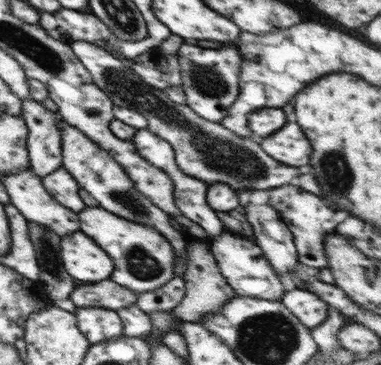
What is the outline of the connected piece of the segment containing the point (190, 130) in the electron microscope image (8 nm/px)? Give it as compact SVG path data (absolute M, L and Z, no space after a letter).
M76 41L70 44L70 48L90 73L94 83L110 97L113 106L126 107L140 113L146 118L148 131L166 139L172 145L177 166L184 174L204 183L226 183L236 191L272 189L288 185L300 175L296 167L286 167L268 157L252 139L228 131L220 125L221 122L204 119L188 105L173 103L164 90L146 83L132 68L125 67L122 61L108 54L102 47L96 47L86 41Z

